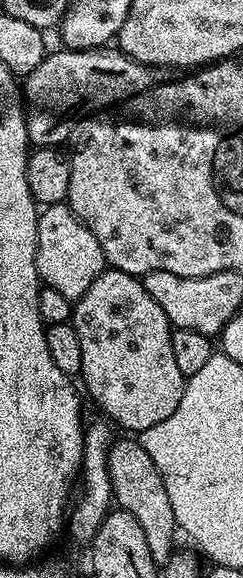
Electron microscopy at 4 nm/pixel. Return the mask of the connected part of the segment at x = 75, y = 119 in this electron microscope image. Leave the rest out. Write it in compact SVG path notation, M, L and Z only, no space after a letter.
M116 46L92 47L86 51L71 51L68 49L50 50L43 61L39 61L39 66L23 79L23 102L25 104L25 120L27 121L27 133L29 134L29 142L34 148L39 147L55 147L60 148L61 142L68 140L72 136L74 127L81 122L82 119L98 112L106 110L110 107L117 106L118 103L124 103L126 99L134 99L136 95L142 95L145 91L149 91L152 87L156 87L158 83L166 82L170 78L171 71L167 67L152 67L146 63L135 61L131 56L123 54Z

